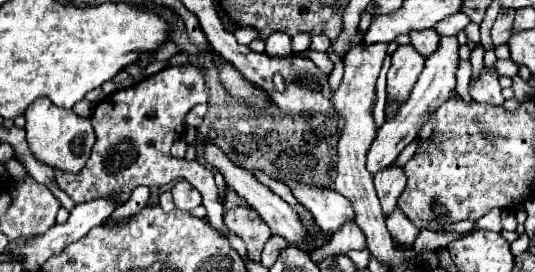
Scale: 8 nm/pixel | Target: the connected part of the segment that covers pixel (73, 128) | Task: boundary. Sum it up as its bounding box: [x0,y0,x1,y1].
[25,99,95,173]

